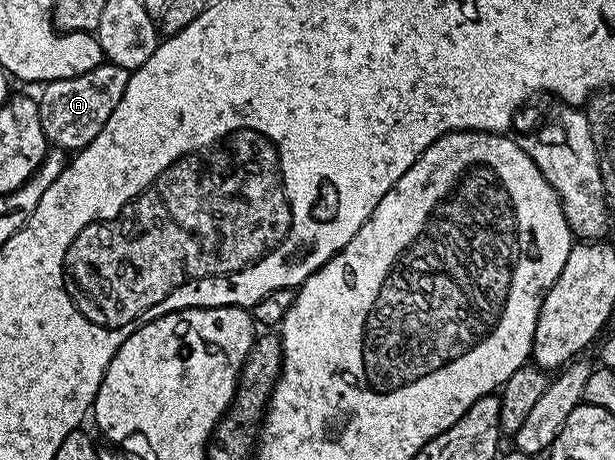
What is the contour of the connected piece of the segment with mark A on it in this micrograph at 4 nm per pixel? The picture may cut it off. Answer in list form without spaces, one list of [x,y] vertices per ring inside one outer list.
[[[108,62],[75,78],[58,79],[46,84],[40,90],[42,93],[37,102],[42,131],[48,142],[63,151],[80,151],[91,144],[121,103],[129,75],[130,72],[125,68]]]

